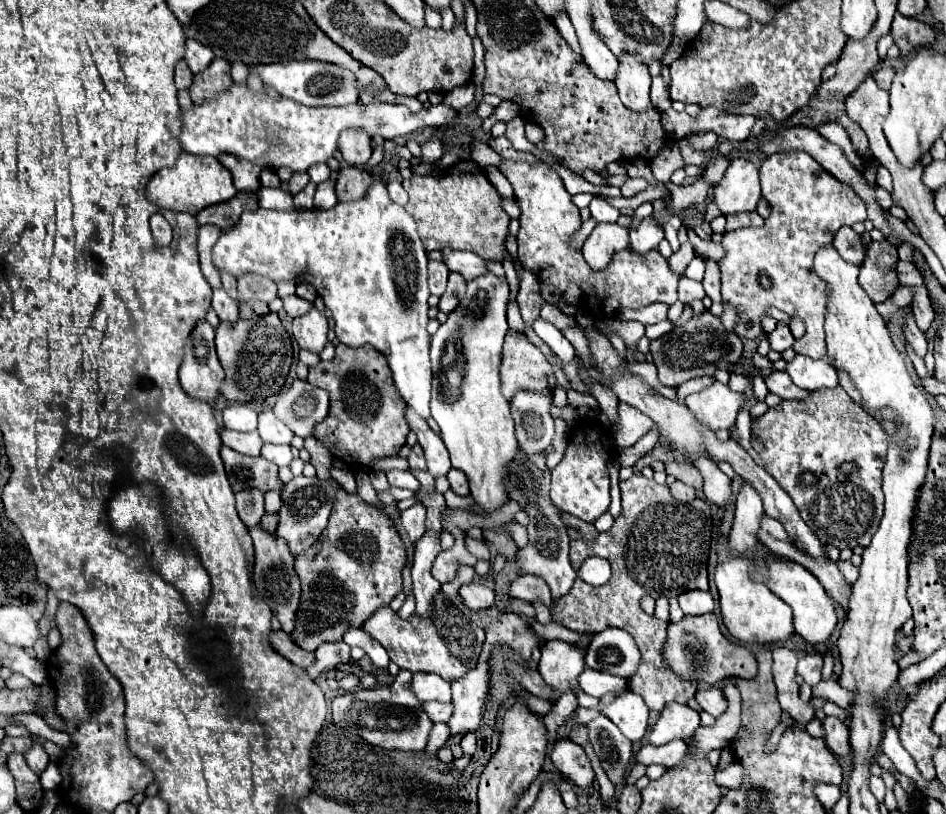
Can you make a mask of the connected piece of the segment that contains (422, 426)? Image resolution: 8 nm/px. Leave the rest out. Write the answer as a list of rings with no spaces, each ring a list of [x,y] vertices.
[[[407,408],[407,422],[411,426],[411,430],[417,434],[421,448],[425,450],[425,458],[427,458],[427,472],[433,478],[445,476],[447,470],[451,468],[449,462],[449,452],[445,450],[443,440],[427,426],[425,420],[421,420],[411,408]]]

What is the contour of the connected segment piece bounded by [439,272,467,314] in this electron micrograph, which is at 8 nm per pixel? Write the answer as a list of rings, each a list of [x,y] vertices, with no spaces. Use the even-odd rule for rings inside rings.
[[[451,272],[451,274],[449,274],[447,290],[445,290],[445,294],[441,296],[441,300],[439,300],[439,310],[445,312],[445,314],[453,312],[455,306],[459,304],[459,300],[465,296],[465,288],[467,288],[465,278],[461,278],[461,274],[457,274],[457,272]]]

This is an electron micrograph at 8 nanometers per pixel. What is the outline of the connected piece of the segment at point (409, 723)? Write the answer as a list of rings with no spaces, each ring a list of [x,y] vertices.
[[[399,670],[395,682],[389,686],[337,696],[331,704],[333,722],[345,732],[357,734],[365,738],[365,742],[385,750],[425,750],[433,720],[423,710],[423,702],[411,690],[411,676],[409,670]]]

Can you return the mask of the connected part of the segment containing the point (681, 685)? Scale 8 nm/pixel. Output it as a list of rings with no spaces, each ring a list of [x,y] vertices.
[[[641,474],[621,482],[621,500],[623,512],[615,518],[607,532],[599,532],[593,540],[585,540],[585,536],[579,532],[579,538],[571,540],[571,566],[575,570],[581,568],[585,558],[601,556],[609,560],[613,576],[603,586],[591,586],[577,578],[569,594],[553,600],[551,616],[553,622],[559,622],[575,632],[595,634],[605,628],[621,628],[629,632],[641,652],[639,668],[629,678],[631,690],[643,696],[651,710],[663,710],[667,702],[685,704],[689,698],[693,698],[697,680],[685,680],[665,666],[663,646],[669,622],[647,616],[641,610],[639,600],[645,594],[653,598],[671,598],[685,590],[709,590],[707,558],[713,530],[711,508],[705,500],[701,500],[701,512],[693,504],[677,502],[667,486],[659,486]]]

